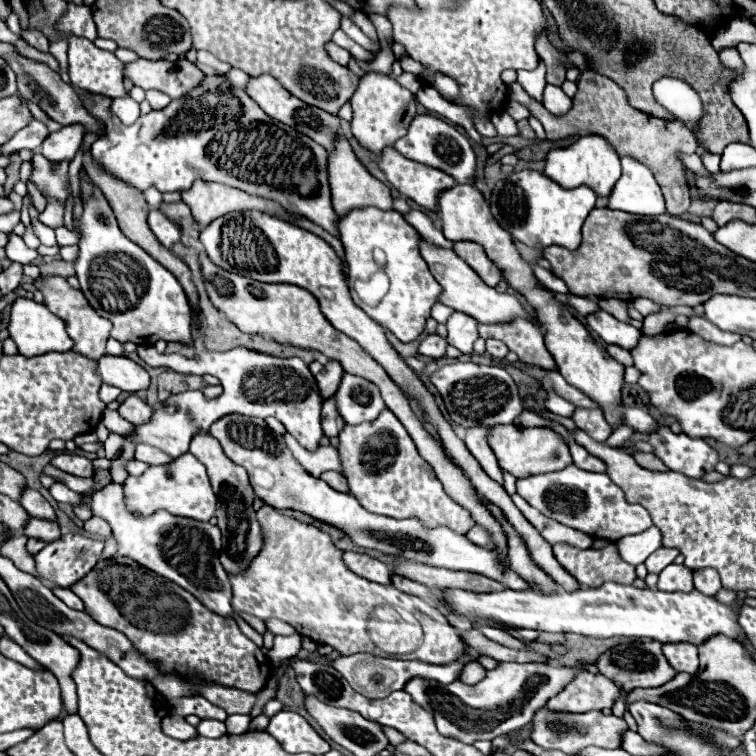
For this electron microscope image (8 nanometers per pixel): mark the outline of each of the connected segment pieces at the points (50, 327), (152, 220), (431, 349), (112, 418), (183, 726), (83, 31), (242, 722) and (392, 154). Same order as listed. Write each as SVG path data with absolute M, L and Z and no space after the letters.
M16 298L10 310L10 320L8 320L8 332L10 338L16 342L18 352L24 356L38 356L38 354L46 354L52 350L58 352L66 352L72 348L72 340L64 328L64 322L54 316L44 304L38 304L30 298Z
M150 210L150 214L148 214L148 224L150 224L152 232L156 234L156 238L158 238L166 248L170 248L172 244L176 244L176 242L180 240L180 236L182 236L180 226L178 226L174 220L170 220L170 218L168 218L164 212L160 212L160 210Z
M428 334L422 340L418 352L424 354L424 356L430 356L430 358L442 358L446 354L446 346L448 346L448 340L444 336L440 336L440 334Z
M105 408L102 414L101 422L106 426L109 432L114 432L120 436L126 436L134 431L134 426L122 418L117 411Z
M168 714L168 716L162 718L162 732L172 736L172 738L184 740L184 738L192 738L196 734L196 728L190 726L182 716Z
M70 4L68 12L64 14L64 20L60 20L60 28L64 28L64 32L72 32L76 36L84 36L88 40L94 40L96 38L96 24L92 20L92 8Z
M228 716L228 732L230 734L242 734L248 730L250 716Z
M386 146L378 158L378 166L384 170L388 182L406 198L414 200L416 204L436 210L438 194L440 190L446 190L456 184L454 176L440 172L432 166L414 162L400 152L396 152L394 146Z

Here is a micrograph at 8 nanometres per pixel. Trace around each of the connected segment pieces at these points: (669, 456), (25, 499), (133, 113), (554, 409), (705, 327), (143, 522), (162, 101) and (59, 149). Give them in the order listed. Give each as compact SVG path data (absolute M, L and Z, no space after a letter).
M658 424L652 432L638 436L654 448L654 454L670 470L682 472L690 478L702 478L704 474L714 472L720 460L718 452L704 438L690 438L684 432L674 434L670 426Z
M26 488L26 490L24 490L24 496L22 496L22 500L20 500L20 504L22 504L24 510L26 510L30 516L34 516L34 518L44 518L44 520L54 520L54 522L58 522L54 508L52 508L52 506L46 502L46 498L44 498L40 492L36 492L36 490Z
M124 96L124 98L114 98L112 104L110 104L110 112L114 116L118 116L124 124L132 124L138 116L140 116L140 108L138 108L138 102L130 96Z
M552 390L548 392L548 398L546 398L544 406L546 406L552 414L556 414L556 416L566 416L566 418L570 418L572 412L574 412L574 406L572 406L568 400L556 396Z
M692 316L688 320L688 326L686 326L690 332L698 334L700 338L708 340L708 342L716 342L716 344L724 344L724 346L732 346L734 342L740 340L740 334L734 334L734 332L724 332L720 328L716 328L714 324L710 324L706 318L702 316Z
M54 482L50 492L56 502L64 502L72 506L86 504L90 506L92 514L102 516L114 532L114 538L118 542L118 554L128 556L140 562L140 566L152 572L158 572L160 576L180 584L184 590L192 592L212 612L232 614L230 584L226 578L226 570L222 568L218 560L218 554L222 548L222 534L218 526L210 522L200 522L194 518L174 516L166 510L158 510L150 516L138 516L126 508L124 484L118 484L118 482L108 482L104 488L92 494L78 494L70 490L66 484Z
M148 90L146 92L146 100L150 102L150 106L154 110L160 110L160 108L164 108L164 106L170 104L170 98L164 92L158 92L158 90Z
M70 124L70 126L62 126L58 132L52 132L46 136L46 140L40 146L42 156L46 156L48 160L72 160L76 150L80 148L80 142L84 138L84 126L82 124Z

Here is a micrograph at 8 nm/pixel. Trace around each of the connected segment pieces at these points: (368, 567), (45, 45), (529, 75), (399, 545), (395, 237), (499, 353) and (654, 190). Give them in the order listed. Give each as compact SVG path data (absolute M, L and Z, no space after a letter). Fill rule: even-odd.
M346 552L344 562L348 564L348 568L352 572L356 572L358 576L362 576L366 580L380 582L380 584L390 584L390 568L384 562L368 556L368 554Z
M22 32L22 36L24 36L24 40L26 40L30 46L34 46L34 48L38 48L38 50L42 50L42 52L48 52L50 42L48 42L48 38L46 38L42 32Z
M540 62L536 70L528 72L528 70L518 70L518 82L522 84L522 88L536 100L542 100L542 90L546 86L546 80L544 80L544 74L546 74L546 68L544 64Z
M228 414L210 426L210 434L220 440L222 448L230 460L234 460L236 464L240 464L248 470L250 484L252 484L256 496L262 498L266 504L274 506L276 510L292 508L292 510L306 512L306 514L314 516L316 520L334 524L334 526L342 528L354 540L354 544L358 544L360 548L374 548L384 554L402 556L406 560L424 562L424 564L430 564L436 568L478 572L492 580L502 582L504 586L508 586L512 590L530 588L520 576L516 576L516 572L512 572L508 566L500 564L496 552L472 544L466 536L456 534L446 526L428 528L418 518L396 520L390 516L372 514L366 508L362 508L360 502L356 498L352 498L352 494L342 494L342 492L330 488L324 480L310 476L308 472L304 472L304 468L300 468L300 464L296 464L292 454L288 454L284 438L280 434L272 432L266 426L266 422L260 418Z
M358 208L348 216L340 218L338 224L342 244L346 248L348 262L348 284L354 302L376 320L382 328L390 330L398 340L412 342L416 340L430 318L432 306L438 302L442 294L442 286L434 280L428 270L426 260L420 254L420 234L414 226L410 226L404 216L396 210L378 210L378 208ZM382 270L390 278L390 290L380 300L378 306L360 304L360 298L354 296L352 284L356 280L368 280L374 272Z
M486 340L486 352L492 358L502 360L508 354L508 346L504 346L504 342L500 342L500 340Z
M622 158L622 176L608 196L608 208L630 214L664 214L664 196L652 172L634 158Z

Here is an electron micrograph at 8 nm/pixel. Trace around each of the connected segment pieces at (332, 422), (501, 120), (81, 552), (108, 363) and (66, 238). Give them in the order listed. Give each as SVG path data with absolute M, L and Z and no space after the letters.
M330 396L328 400L324 400L324 406L322 406L322 430L326 436L338 436L342 430L344 430L346 422L342 416L338 416L338 410L336 410L336 398Z
M506 110L496 112L496 118L492 118L492 124L494 124L496 132L498 132L502 138L508 138L508 136L516 136L516 134L518 134L516 122L514 122L514 118L512 118Z
M66 534L46 544L36 556L36 570L42 580L70 588L100 560L104 540L86 538L82 534Z
M104 354L96 360L96 372L102 378L102 382L112 384L130 394L138 390L146 390L150 384L148 372L128 356Z
M56 228L56 240L58 240L60 246L78 244L80 242L80 232L78 230L68 230L68 228Z

